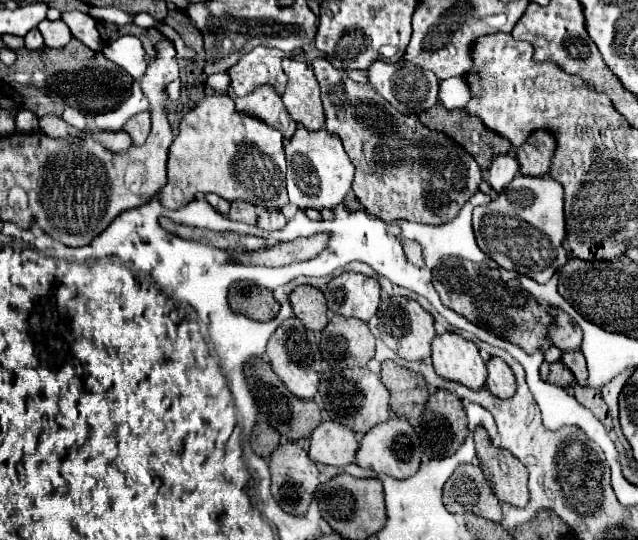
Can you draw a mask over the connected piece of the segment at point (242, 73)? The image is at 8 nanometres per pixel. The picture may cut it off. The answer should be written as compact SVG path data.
M256 47L246 53L232 69L228 69L232 89L236 97L248 95L258 85L272 85L278 95L284 93L286 75L282 71L280 61L284 59L284 51Z

